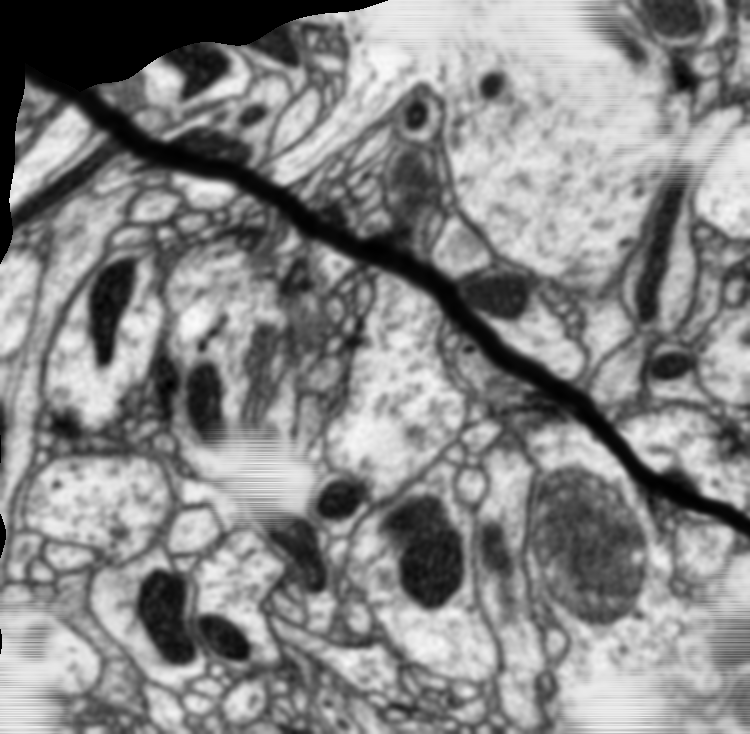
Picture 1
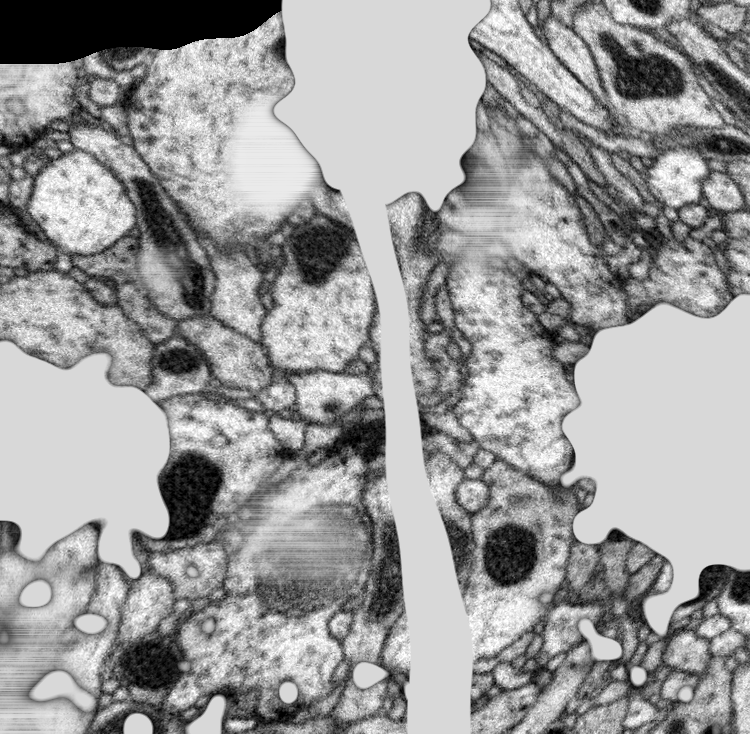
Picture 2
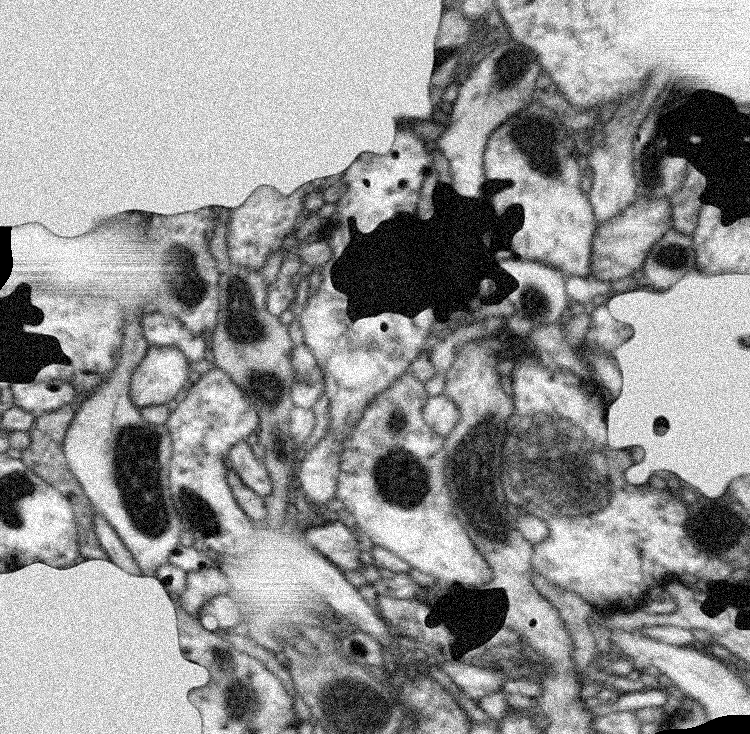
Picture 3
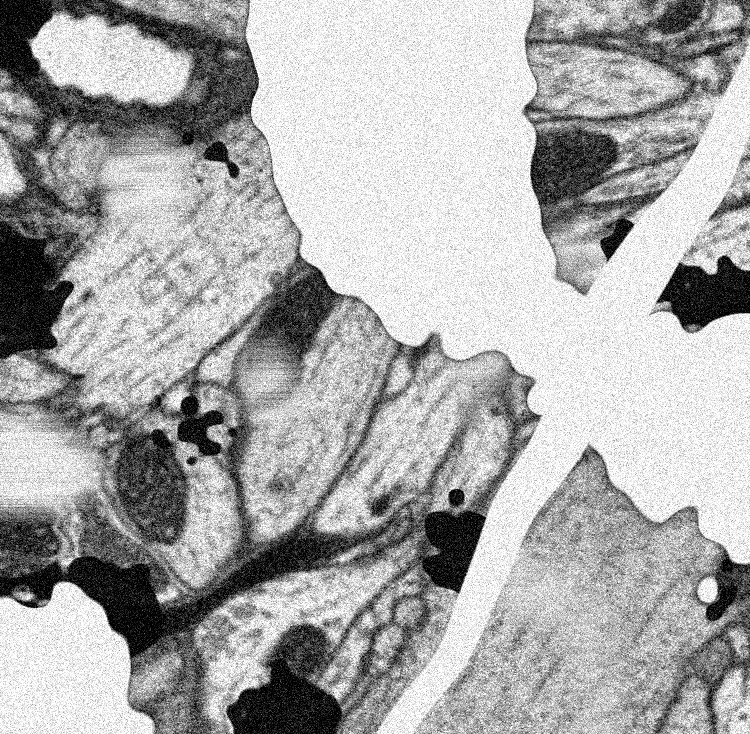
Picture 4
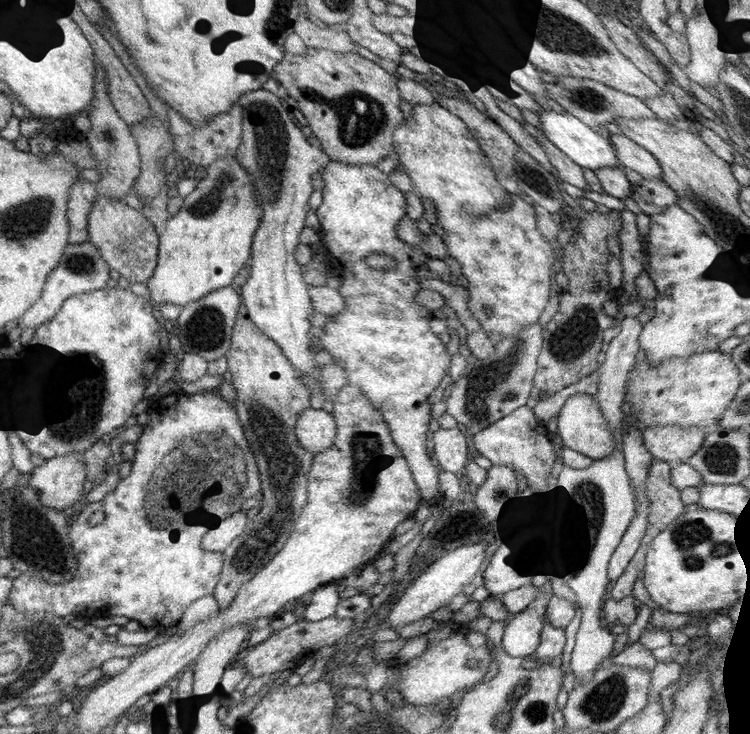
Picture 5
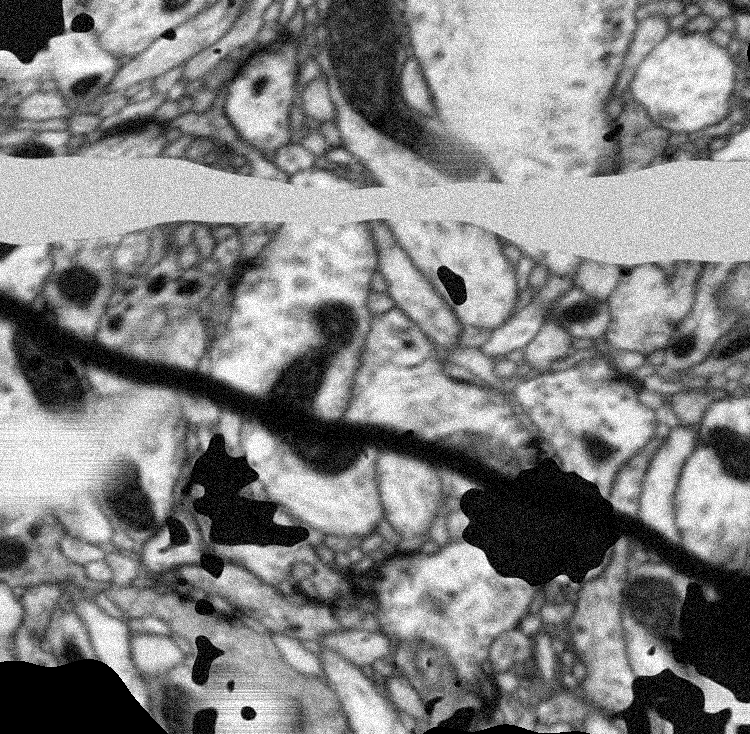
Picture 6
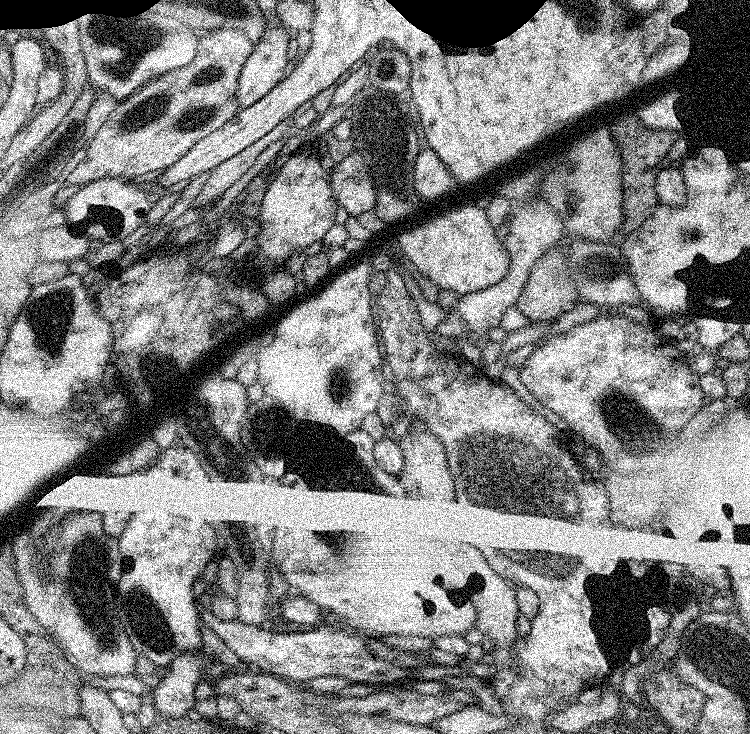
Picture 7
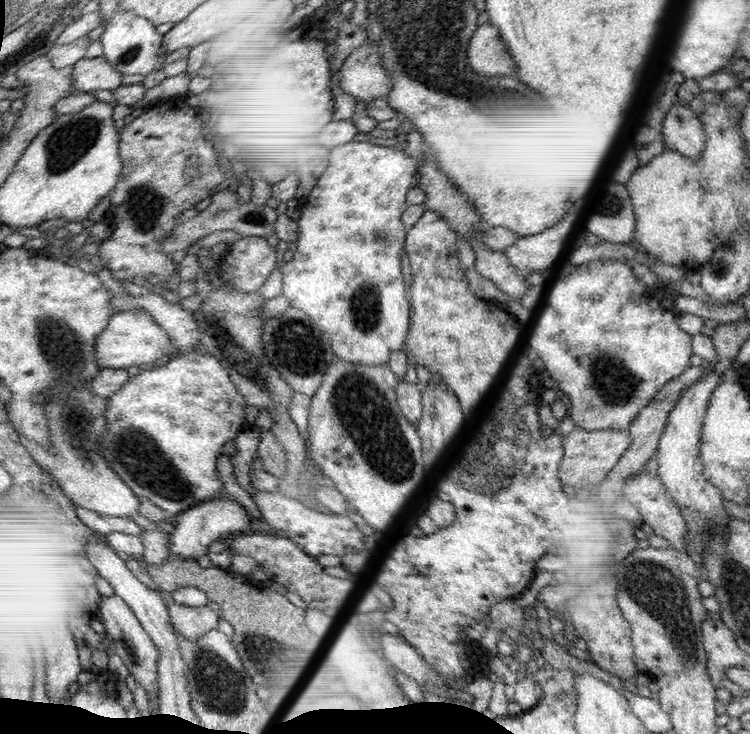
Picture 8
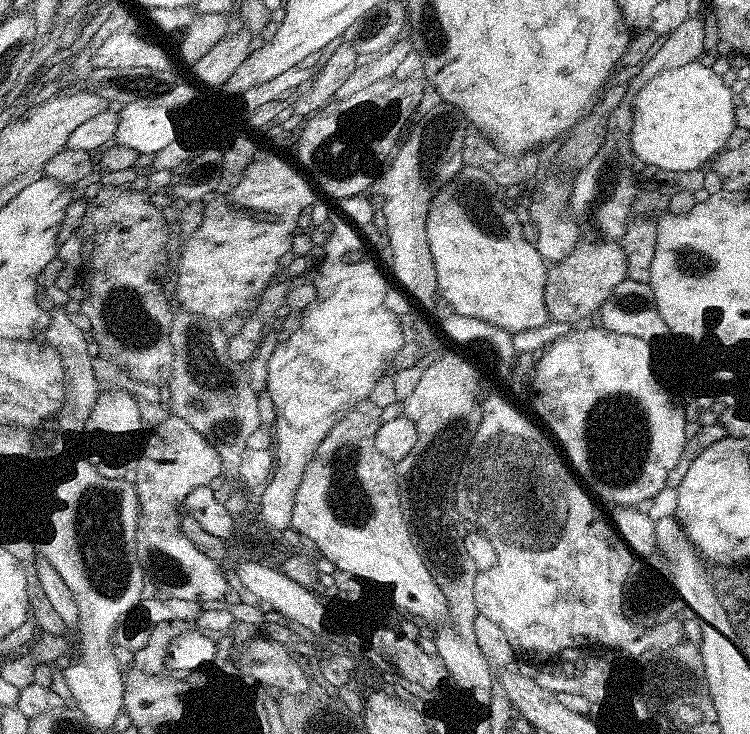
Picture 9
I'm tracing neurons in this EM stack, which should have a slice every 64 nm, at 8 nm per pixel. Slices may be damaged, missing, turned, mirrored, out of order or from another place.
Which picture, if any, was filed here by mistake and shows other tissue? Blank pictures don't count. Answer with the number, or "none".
4

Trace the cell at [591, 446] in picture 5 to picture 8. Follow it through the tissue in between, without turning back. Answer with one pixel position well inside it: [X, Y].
[134, 340]

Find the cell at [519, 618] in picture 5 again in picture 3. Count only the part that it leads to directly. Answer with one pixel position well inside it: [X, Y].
[222, 612]

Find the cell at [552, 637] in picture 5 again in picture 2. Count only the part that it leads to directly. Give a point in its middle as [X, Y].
[683, 651]

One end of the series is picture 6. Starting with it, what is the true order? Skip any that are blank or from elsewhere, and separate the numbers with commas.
6, 8, 7, 1, 2, 3, 9, 5

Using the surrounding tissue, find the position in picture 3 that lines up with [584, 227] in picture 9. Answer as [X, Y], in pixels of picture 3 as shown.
[637, 174]

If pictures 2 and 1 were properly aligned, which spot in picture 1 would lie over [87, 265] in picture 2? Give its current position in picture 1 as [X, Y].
[740, 250]

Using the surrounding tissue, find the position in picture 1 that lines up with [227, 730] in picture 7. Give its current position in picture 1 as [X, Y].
[295, 731]

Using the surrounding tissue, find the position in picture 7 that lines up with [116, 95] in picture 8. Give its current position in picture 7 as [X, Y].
[85, 260]

